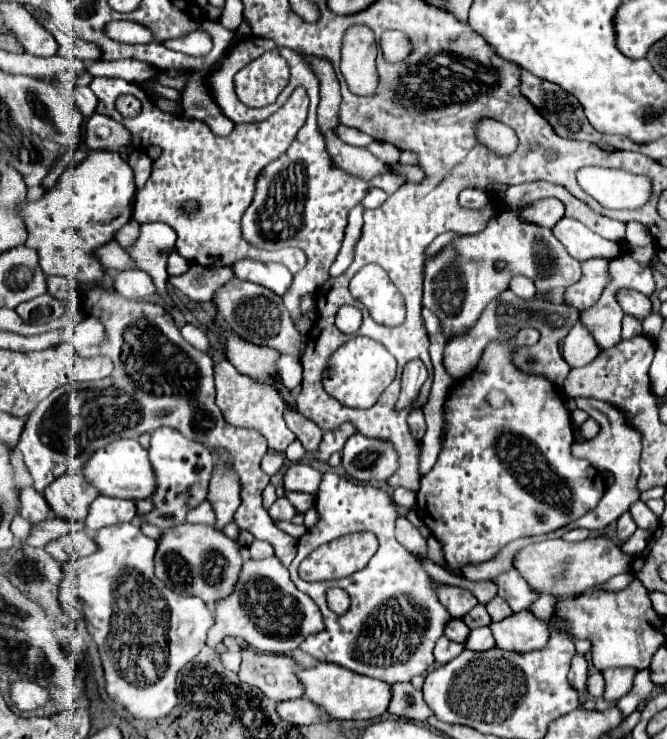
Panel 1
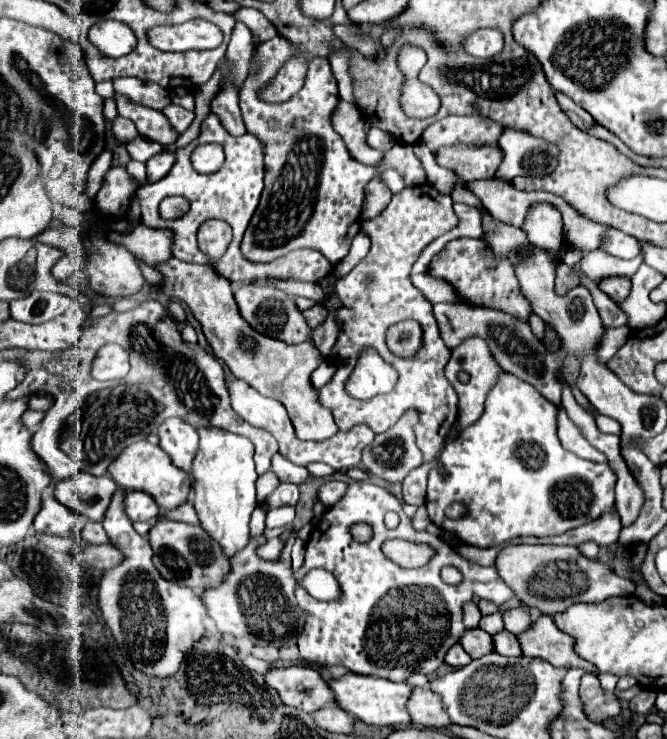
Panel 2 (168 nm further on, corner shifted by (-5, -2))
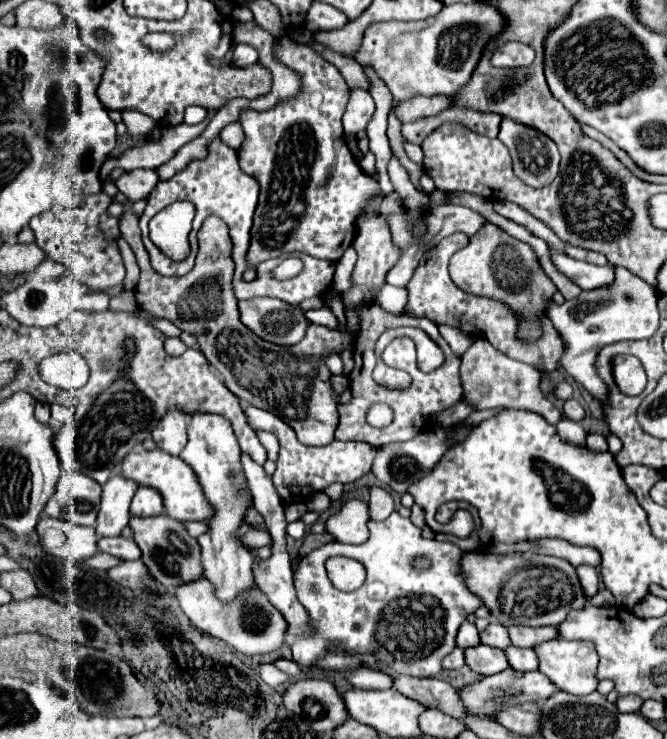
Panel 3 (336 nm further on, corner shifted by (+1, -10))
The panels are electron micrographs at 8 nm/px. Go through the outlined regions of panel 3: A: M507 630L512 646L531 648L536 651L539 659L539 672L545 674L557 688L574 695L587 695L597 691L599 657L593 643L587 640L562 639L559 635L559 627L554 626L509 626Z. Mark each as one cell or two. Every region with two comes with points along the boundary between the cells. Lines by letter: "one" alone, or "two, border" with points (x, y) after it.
A: two, border (560, 637), (539, 643), (533, 648)

